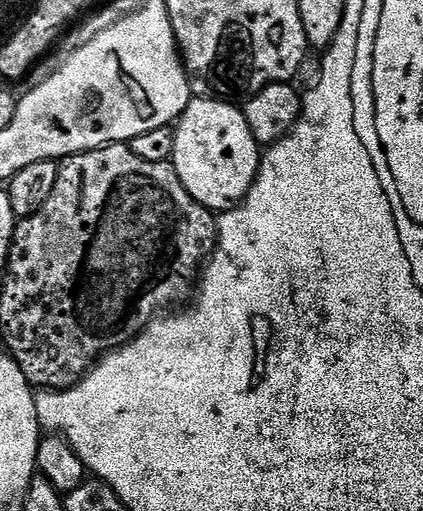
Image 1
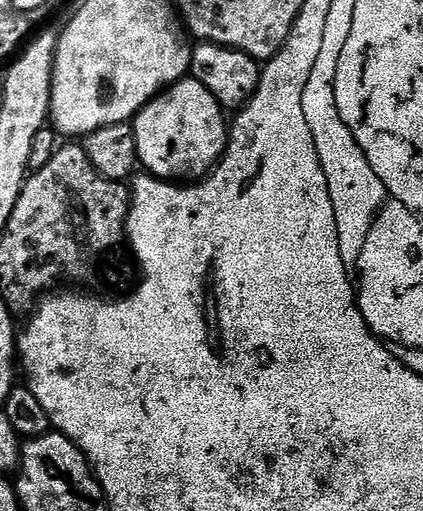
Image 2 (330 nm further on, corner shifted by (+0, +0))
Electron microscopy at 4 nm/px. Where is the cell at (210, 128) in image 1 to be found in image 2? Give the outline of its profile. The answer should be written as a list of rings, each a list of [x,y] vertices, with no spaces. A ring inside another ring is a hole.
[[[191,78],[176,81],[171,88],[161,91],[152,101],[144,107],[134,118],[132,133],[136,139],[136,158],[141,165],[144,164],[149,173],[157,178],[163,178],[169,182],[184,182],[187,176],[203,178],[216,167],[228,147],[230,124],[224,121],[225,109],[202,86],[202,82]]]

